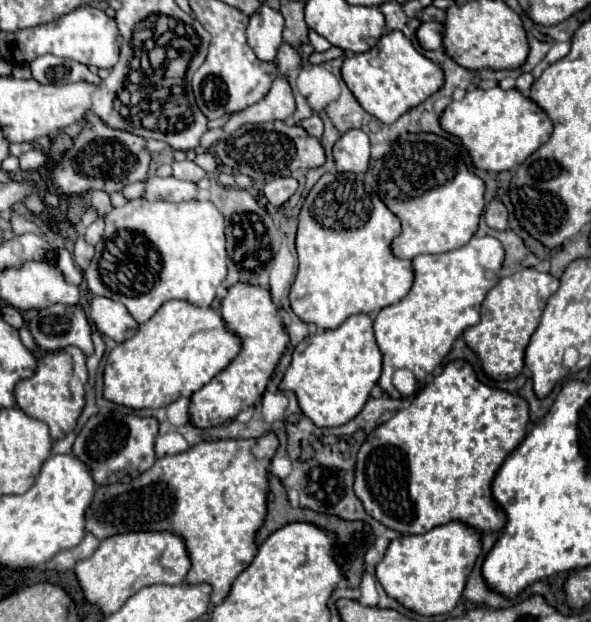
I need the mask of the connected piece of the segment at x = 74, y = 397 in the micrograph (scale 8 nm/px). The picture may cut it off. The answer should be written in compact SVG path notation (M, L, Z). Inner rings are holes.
M68 347L66 351L60 349L54 353L46 353L38 361L36 373L30 379L24 379L16 385L16 403L26 415L44 421L50 427L52 439L62 439L66 433L74 429L76 419L82 413L86 381L88 381L86 357L80 349Z

